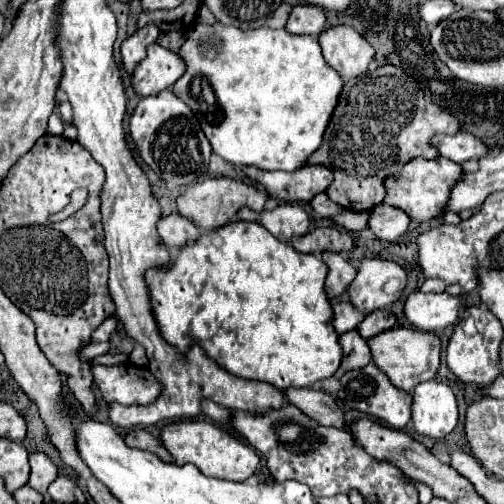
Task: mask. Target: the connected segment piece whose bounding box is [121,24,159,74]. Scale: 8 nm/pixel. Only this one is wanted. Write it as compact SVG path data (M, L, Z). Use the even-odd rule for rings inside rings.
M149 24L145 28L139 28L133 36L129 36L121 44L121 56L123 56L123 68L127 74L135 70L135 66L145 58L145 50L149 44L157 42L159 38L159 28Z

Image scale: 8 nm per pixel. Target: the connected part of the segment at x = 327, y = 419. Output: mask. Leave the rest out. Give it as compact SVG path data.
M291 388L289 392L285 392L285 396L293 406L297 406L301 412L317 420L319 424L341 430L347 428L343 410L335 404L335 400L327 392L313 388Z

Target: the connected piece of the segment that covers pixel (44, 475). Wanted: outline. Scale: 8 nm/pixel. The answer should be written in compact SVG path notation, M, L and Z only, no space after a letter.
M35 452L29 456L29 464L31 464L31 474L29 474L29 486L33 490L37 490L39 494L47 492L47 486L57 478L57 468L55 464L49 460L49 456Z

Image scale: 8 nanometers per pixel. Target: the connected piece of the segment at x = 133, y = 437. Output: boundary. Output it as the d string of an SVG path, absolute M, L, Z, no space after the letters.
M135 428L135 430L129 430L125 436L123 436L125 444L131 446L131 448L139 448L139 450L147 450L147 452L153 452L157 454L163 462L173 462L173 458L169 456L169 452L159 444L157 438L153 438L147 430L143 428Z

